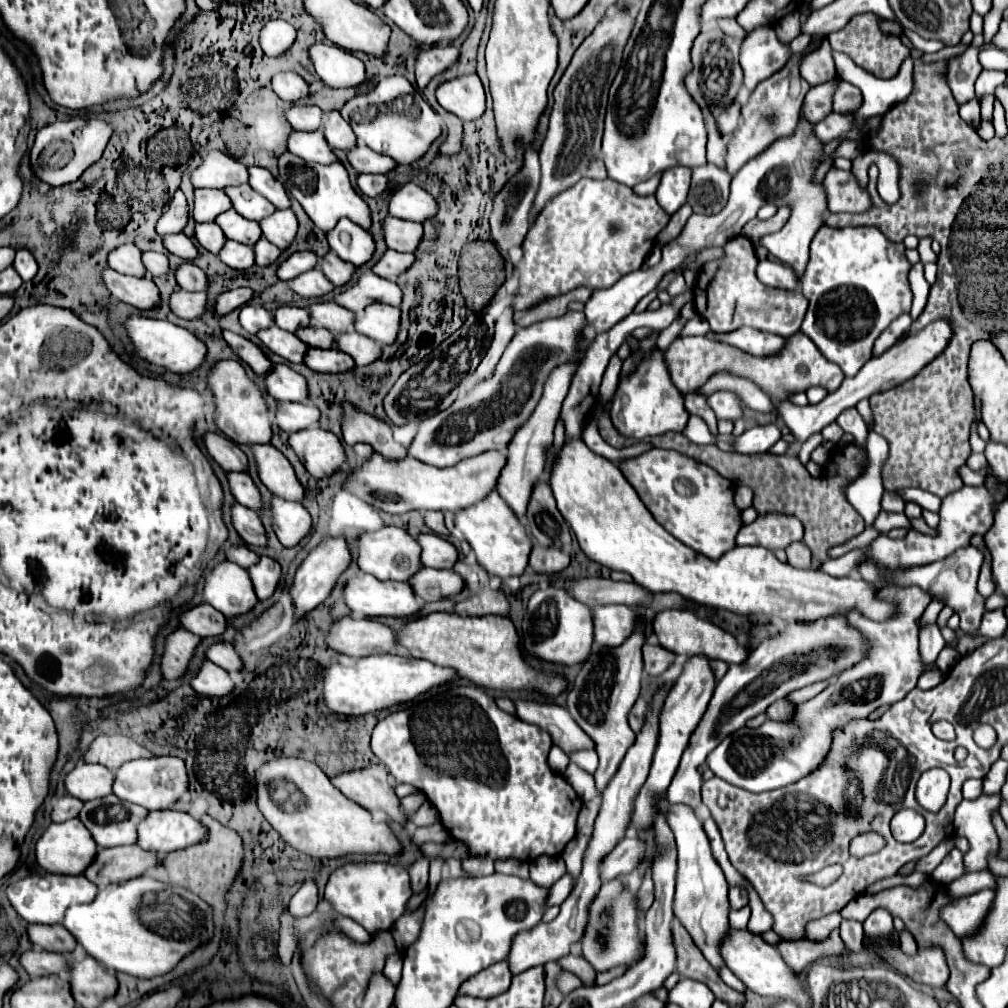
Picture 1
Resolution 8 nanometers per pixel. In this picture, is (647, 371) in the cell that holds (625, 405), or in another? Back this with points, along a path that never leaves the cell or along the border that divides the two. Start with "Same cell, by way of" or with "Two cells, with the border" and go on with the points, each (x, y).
Same cell, by way of (649, 395)

